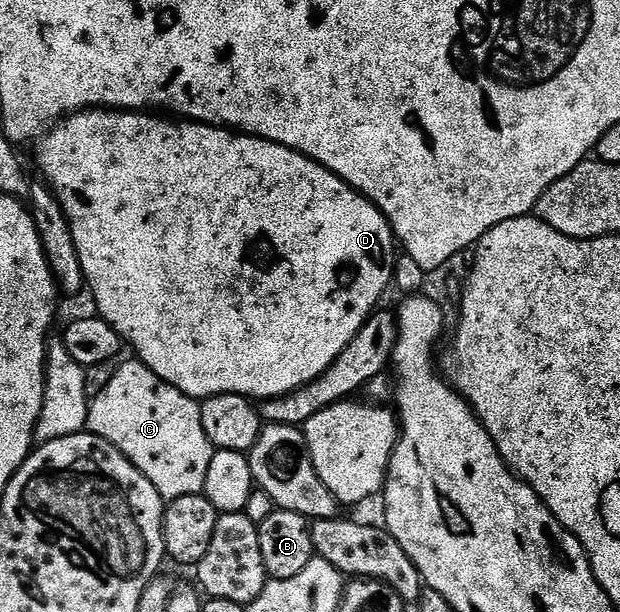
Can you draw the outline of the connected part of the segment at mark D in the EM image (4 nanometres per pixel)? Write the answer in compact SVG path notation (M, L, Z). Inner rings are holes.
M95 108L92 110L79 110L78 113L69 115L57 124L50 127L48 133L37 143L38 166L42 169L45 185L49 186L52 193L58 197L60 208L72 228L72 240L76 240L76 252L82 265L82 271L86 277L88 294L94 297L98 305L97 313L122 337L123 343L135 350L137 361L142 362L149 370L156 372L160 380L172 384L180 392L195 400L205 400L217 394L243 394L251 400L267 400L284 397L294 390L301 388L317 378L333 364L338 356L352 343L353 337L360 332L363 325L368 322L370 315L379 309L382 297L386 289L391 289L394 281L394 264L396 259L396 239L394 230L390 227L390 221L372 203L361 194L359 190L353 190L343 178L338 178L331 170L324 168L319 162L314 162L308 156L300 152L290 150L275 142L269 142L263 138L255 138L249 134L227 130L220 126L208 126L205 122L191 122L178 120L174 122L166 116L155 116L150 112L135 112L132 110L111 110L109 108Z

